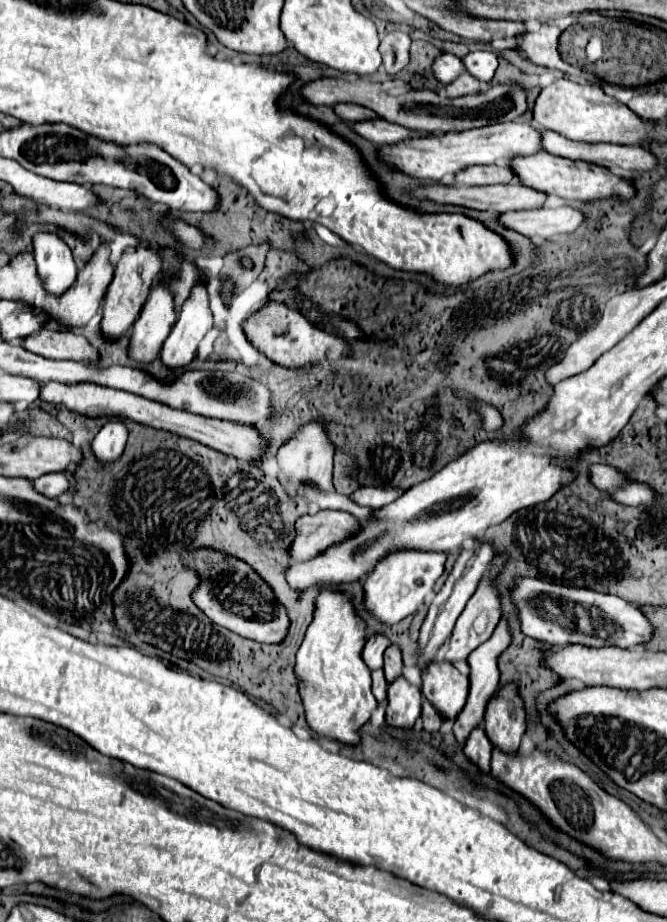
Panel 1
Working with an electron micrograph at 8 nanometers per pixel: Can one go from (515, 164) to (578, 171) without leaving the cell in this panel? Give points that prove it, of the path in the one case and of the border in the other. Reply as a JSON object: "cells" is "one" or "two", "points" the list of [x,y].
{"cells":"one","points":[[565,171]]}

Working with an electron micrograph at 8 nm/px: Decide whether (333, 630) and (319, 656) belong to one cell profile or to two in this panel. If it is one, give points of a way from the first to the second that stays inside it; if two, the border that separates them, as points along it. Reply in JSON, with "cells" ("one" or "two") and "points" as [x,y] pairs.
{"cells":"one","points":[[316,650]]}

